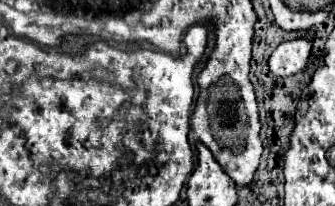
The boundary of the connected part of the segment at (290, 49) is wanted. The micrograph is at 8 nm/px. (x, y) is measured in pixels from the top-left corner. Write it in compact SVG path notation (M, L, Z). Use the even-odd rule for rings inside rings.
M295 39L283 41L269 57L269 69L275 77L291 77L299 73L311 55L311 41L309 39Z

